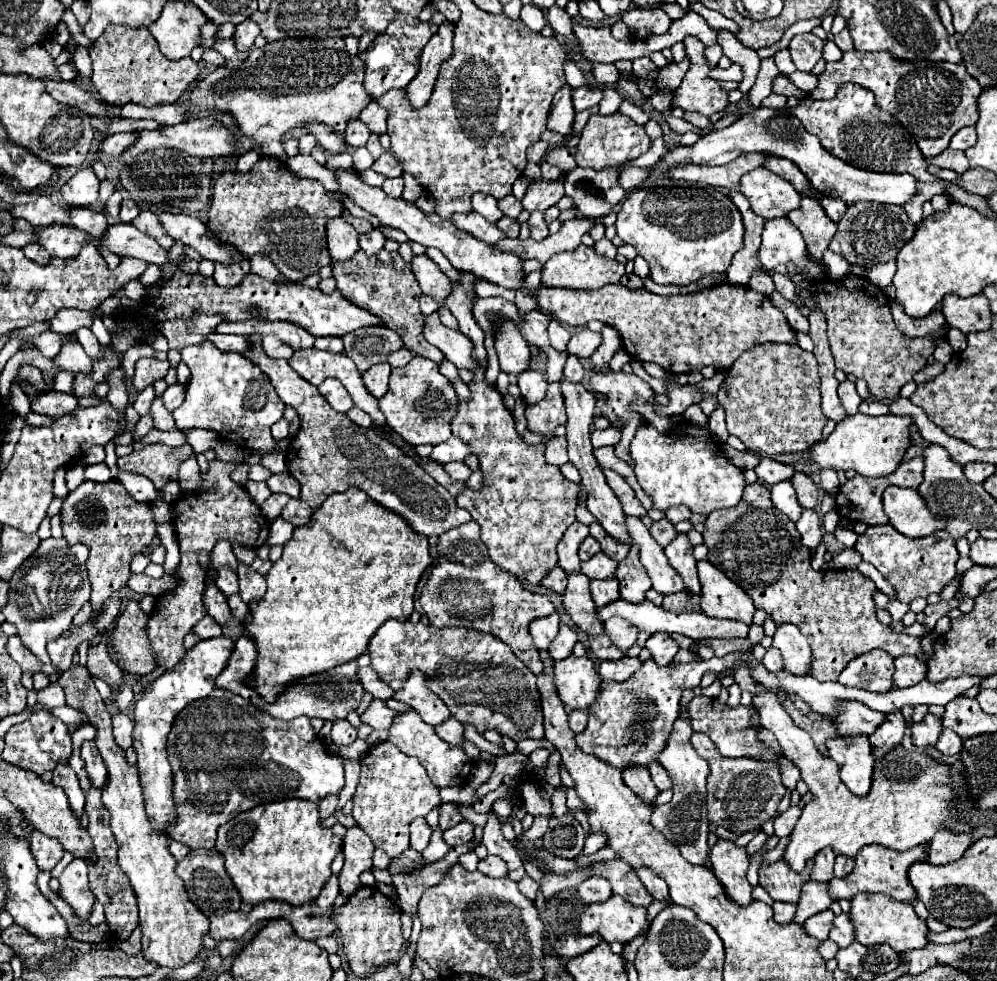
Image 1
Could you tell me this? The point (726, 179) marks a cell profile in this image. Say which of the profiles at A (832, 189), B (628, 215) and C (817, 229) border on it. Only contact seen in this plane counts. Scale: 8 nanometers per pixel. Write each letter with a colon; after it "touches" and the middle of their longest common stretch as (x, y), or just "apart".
A: touches (713, 165)
B: touches (700, 185)
C: apart

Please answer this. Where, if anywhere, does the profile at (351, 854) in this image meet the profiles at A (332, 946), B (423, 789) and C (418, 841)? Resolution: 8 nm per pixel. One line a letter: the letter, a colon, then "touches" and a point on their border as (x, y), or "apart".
A: apart
B: touches (366, 834)
C: apart

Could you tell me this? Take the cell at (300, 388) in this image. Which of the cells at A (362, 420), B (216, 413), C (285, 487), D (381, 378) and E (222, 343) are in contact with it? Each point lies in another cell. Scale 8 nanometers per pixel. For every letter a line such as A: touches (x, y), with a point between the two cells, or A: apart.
A: touches (356, 423)
B: touches (265, 375)
C: touches (297, 481)
D: apart
E: touches (247, 344)

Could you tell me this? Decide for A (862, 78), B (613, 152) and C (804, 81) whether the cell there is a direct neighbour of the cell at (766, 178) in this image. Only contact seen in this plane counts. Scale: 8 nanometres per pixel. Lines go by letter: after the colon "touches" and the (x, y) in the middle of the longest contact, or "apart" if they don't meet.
A: apart
B: apart
C: apart

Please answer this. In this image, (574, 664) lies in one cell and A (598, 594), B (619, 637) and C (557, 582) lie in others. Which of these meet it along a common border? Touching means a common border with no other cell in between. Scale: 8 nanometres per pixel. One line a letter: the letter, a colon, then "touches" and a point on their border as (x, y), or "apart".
A: apart
B: apart
C: apart

